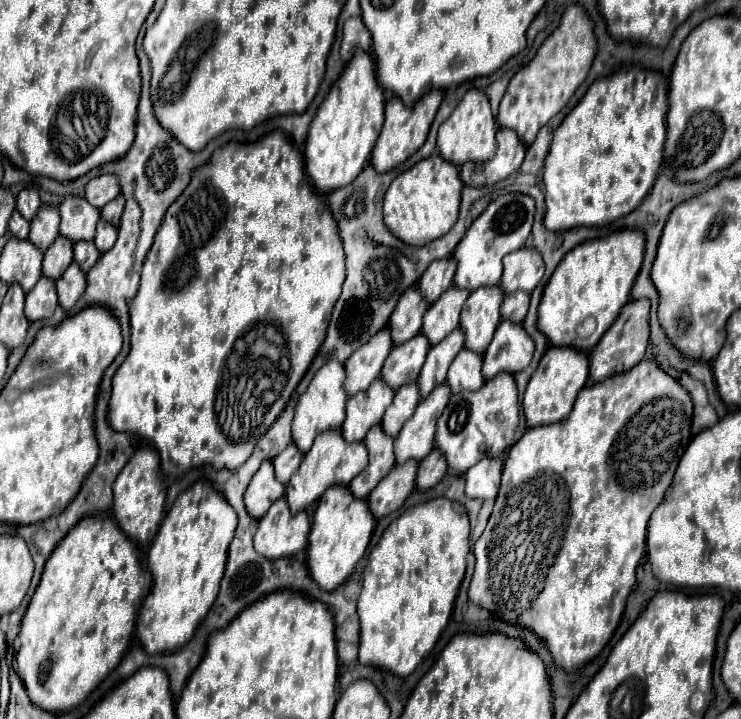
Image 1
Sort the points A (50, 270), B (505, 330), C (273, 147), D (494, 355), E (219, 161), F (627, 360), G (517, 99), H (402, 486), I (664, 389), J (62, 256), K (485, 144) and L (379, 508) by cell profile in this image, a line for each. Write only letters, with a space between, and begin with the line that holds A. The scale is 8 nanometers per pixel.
A J
B D
C E
F
G
H L
I
K

